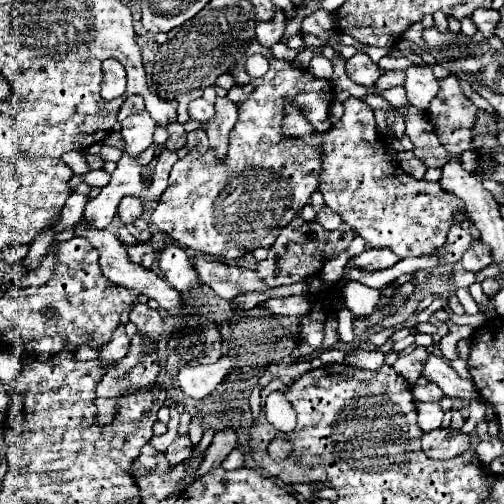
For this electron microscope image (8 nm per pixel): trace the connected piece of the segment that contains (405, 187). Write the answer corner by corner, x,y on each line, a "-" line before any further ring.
348,97
344,101
344,115
324,137
312,139
312,145
322,147
322,171
320,171
320,191
326,205
338,213
366,243
374,249
388,247
400,259
410,255
426,255
436,251
446,243
446,233
454,223
454,213
464,209
464,203
452,193
446,193
438,183
426,179
414,179
400,167
390,167
390,155
386,153
384,141
378,133
374,119
374,109
368,107
362,99

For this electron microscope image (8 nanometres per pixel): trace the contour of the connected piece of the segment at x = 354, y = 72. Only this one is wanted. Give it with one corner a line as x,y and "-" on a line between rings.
358,51
354,57
350,57
350,59
346,61
346,75
348,75
354,83
364,85
364,87
368,87
368,89
374,87
374,83
376,83
378,77
380,77
378,65
372,63
372,59
370,59
366,53
362,53
362,51

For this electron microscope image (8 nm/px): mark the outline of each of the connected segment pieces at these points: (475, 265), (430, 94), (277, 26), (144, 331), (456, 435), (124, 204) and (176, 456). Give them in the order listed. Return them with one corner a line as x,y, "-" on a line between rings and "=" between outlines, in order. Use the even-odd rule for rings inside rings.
482,243
470,245
462,257
464,269
470,269
470,271
484,269
488,263
490,263
490,251
488,251
488,245
482,245
=
428,65
422,67
410,67
406,71
406,97
408,101
420,111
428,111
430,101
436,97
436,93
440,91
440,83
438,79
432,75
432,69
=
278,9
274,19
266,21
266,23
264,21
256,21
256,39
264,47
272,47
284,35
284,27
286,27
286,17
284,17
282,9
=
136,305
130,313
130,321
138,327
138,333
146,339
150,339
150,343
158,343
160,339
160,331
162,331
162,317
155,309
150,309
146,305
=
442,427
442,429
424,433
422,451
430,459
448,461
448,459
454,459
454,457
462,455
464,451
468,451
472,447
472,439
474,439
472,433
462,433
460,429
=
124,197
118,205
118,217
120,217
120,223
122,225
130,225
134,223
138,217
142,215
142,201
138,197
=
180,435
180,437
176,437
176,439
172,441
172,445
170,445
164,453
166,453
166,459
168,459
172,465
176,465
176,463
188,459
188,455
192,453
190,437
188,437
188,435

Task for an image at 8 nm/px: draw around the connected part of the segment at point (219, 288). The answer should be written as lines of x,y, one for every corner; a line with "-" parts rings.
194,259
192,261
198,277
202,283
212,287
212,291
226,301
232,301
234,297
242,293
266,293
272,287
268,287
252,269
242,269
242,267
230,267
220,261
204,261
204,259

